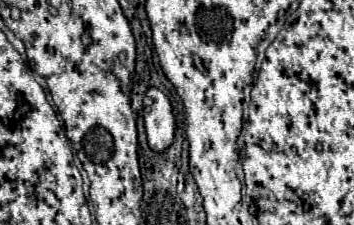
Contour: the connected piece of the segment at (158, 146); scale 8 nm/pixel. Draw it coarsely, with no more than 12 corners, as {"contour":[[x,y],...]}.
{"contour":[[161,90],[145,92],[149,146],[163,152],[175,136],[171,102]]}

